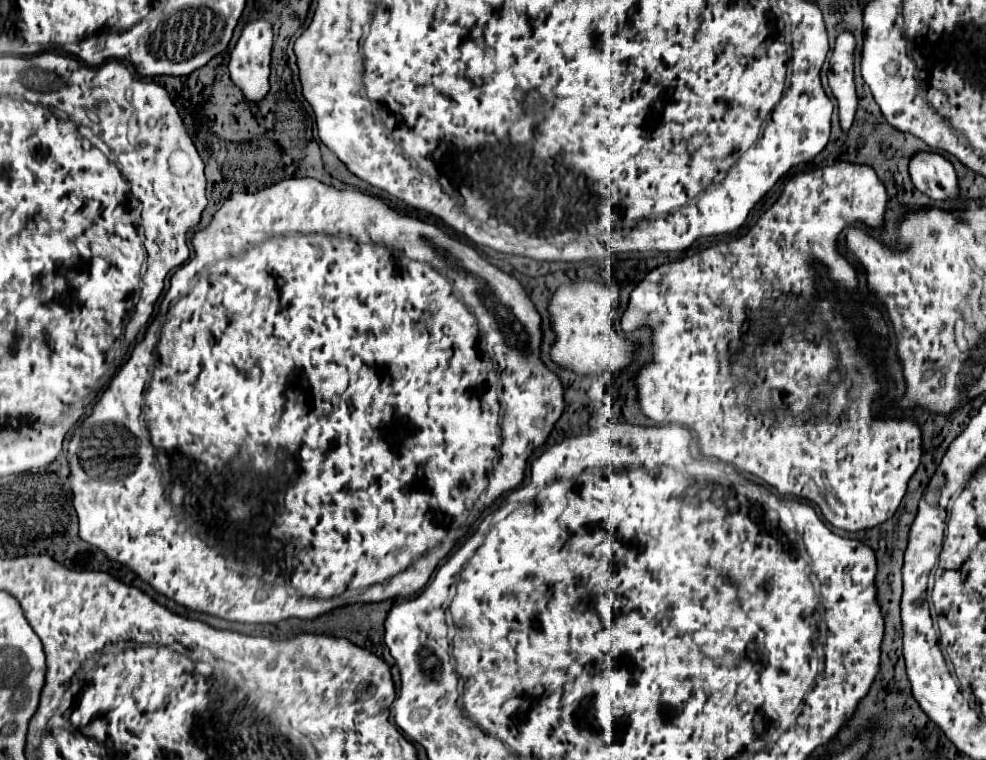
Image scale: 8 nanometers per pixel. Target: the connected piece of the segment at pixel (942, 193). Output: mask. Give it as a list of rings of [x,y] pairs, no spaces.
[[[918,153],[910,161],[910,177],[914,187],[934,201],[956,201],[960,197],[954,167],[938,153]]]

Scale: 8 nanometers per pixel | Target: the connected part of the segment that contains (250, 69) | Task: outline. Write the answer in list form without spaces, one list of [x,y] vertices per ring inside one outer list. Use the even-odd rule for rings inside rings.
[[[264,19],[252,21],[244,27],[234,51],[230,53],[230,79],[232,83],[242,91],[244,97],[248,97],[248,101],[262,101],[270,89],[268,85],[268,77],[270,77],[270,51],[272,51],[272,25]]]

